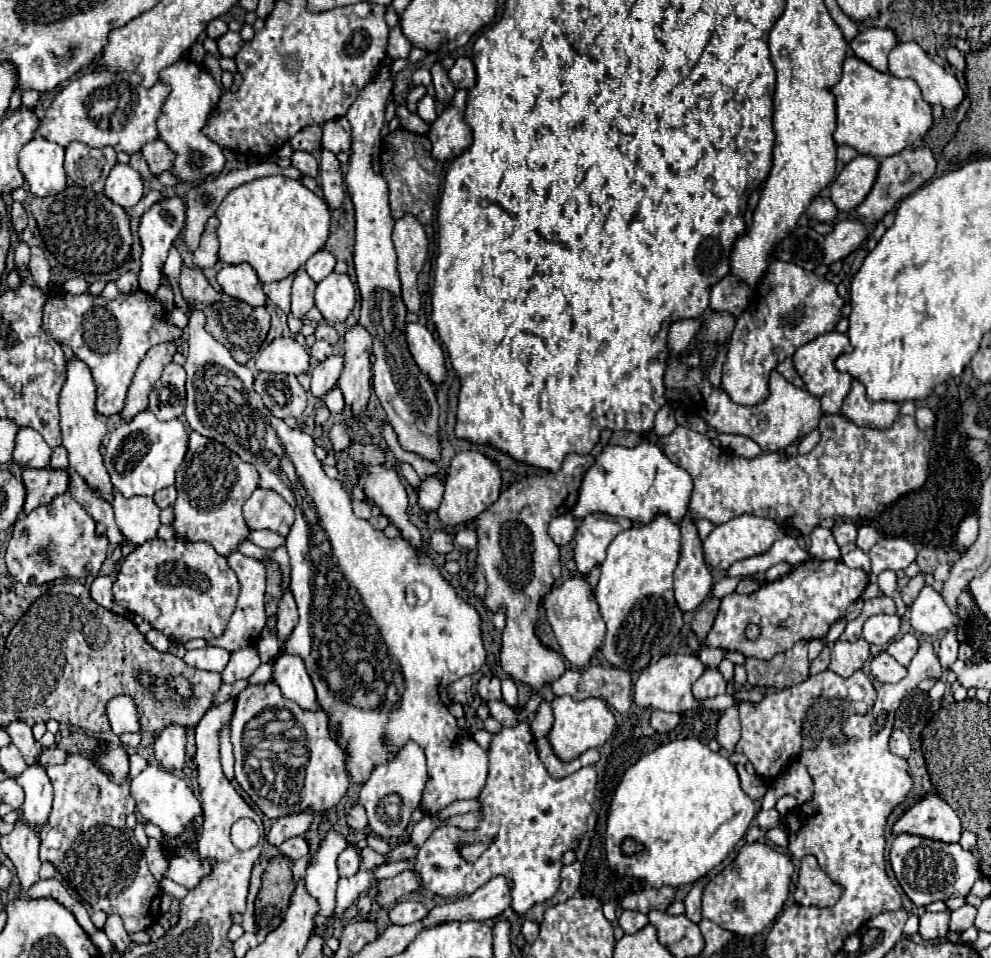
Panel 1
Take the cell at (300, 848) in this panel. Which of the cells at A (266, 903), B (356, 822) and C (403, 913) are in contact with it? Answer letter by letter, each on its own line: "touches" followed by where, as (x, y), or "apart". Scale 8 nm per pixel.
A: touches (286, 856)
B: apart
C: apart

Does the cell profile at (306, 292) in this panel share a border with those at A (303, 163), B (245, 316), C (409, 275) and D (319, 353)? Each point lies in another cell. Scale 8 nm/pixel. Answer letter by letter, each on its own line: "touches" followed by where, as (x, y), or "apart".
A: apart
B: apart
C: apart
D: apart

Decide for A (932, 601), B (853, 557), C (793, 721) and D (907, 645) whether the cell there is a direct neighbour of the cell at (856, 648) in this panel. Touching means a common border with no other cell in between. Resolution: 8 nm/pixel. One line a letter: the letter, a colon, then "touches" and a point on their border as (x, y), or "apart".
A: apart
B: apart
C: touches (841, 675)
D: apart

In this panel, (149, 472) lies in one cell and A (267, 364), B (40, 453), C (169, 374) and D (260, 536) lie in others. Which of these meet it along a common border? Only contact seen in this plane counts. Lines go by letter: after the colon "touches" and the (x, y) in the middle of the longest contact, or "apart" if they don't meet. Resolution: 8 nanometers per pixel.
A: apart
B: apart
C: touches (160, 419)
D: apart

